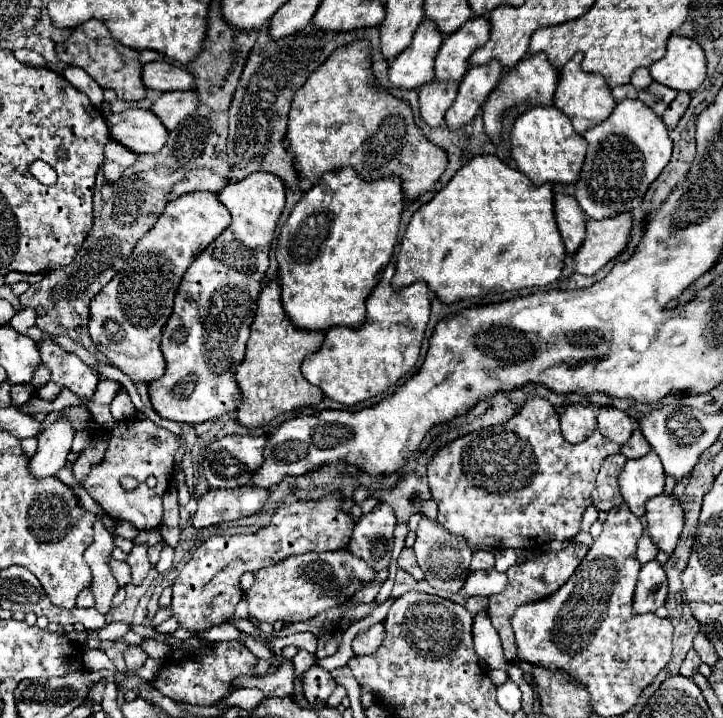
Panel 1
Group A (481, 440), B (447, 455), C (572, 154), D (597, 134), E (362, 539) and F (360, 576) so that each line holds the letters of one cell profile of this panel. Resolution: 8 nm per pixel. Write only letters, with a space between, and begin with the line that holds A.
A B
C
D
E
F

